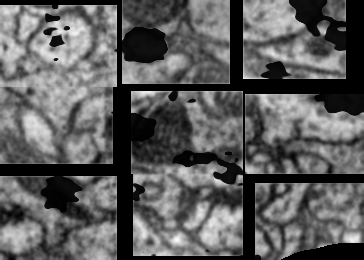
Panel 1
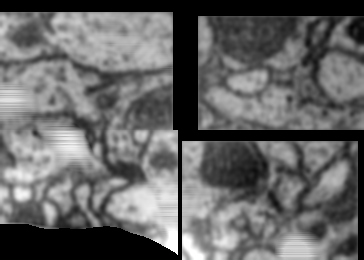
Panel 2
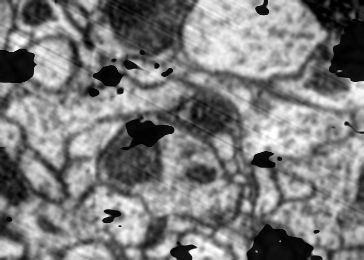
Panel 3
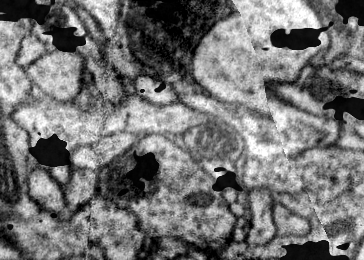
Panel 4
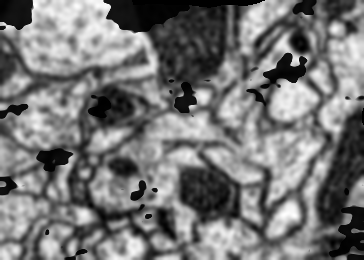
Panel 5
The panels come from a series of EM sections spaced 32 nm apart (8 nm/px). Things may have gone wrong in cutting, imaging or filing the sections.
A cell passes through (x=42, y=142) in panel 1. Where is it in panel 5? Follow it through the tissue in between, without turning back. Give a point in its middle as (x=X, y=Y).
(x=289, y=214)

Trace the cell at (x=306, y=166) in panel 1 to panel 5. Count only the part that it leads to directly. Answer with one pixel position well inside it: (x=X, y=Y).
(x=33, y=182)

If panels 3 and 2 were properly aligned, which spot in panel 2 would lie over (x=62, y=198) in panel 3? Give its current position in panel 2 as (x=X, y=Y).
(x=298, y=209)

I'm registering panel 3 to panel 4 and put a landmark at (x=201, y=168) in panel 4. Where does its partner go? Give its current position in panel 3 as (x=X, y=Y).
(x=199, y=143)

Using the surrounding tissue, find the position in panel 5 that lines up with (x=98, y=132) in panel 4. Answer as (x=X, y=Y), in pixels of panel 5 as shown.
(x=243, y=148)

